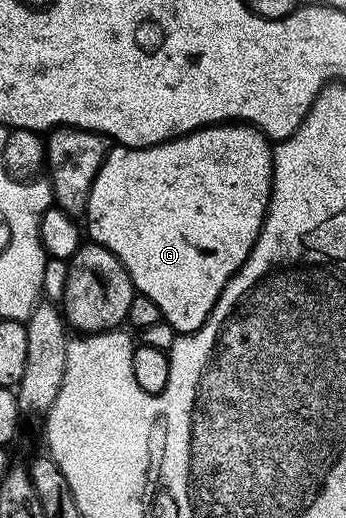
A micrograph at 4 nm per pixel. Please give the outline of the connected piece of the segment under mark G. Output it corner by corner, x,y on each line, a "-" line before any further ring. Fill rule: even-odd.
249,124
204,126
200,130
193,130
191,134
181,134
178,138
171,138
170,141
161,142
155,146
131,148
114,144
106,154
104,164
92,184
92,192
88,196
84,215
84,221
86,221
84,230
91,243
108,248
108,252
112,252
118,257
120,264
124,264
135,291
148,296
148,300
156,303
156,308
160,308
162,313
162,321
167,322
174,329
175,335
195,334
210,318
212,308
224,292
228,280
241,268
244,260
248,260
248,256
260,236
260,228
266,219
266,209
270,203
270,185
273,183
274,151
271,139

